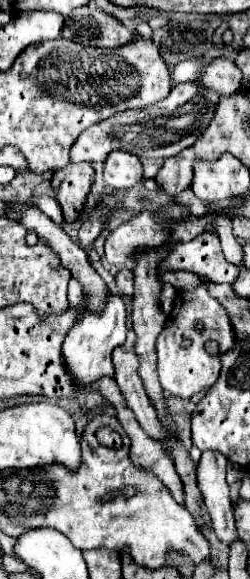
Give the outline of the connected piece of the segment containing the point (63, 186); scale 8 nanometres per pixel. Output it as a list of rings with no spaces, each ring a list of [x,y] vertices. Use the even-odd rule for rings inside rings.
[[[88,162],[68,164],[66,168],[54,172],[52,190],[56,192],[56,200],[62,206],[66,222],[74,222],[80,216],[92,182],[94,168]]]

